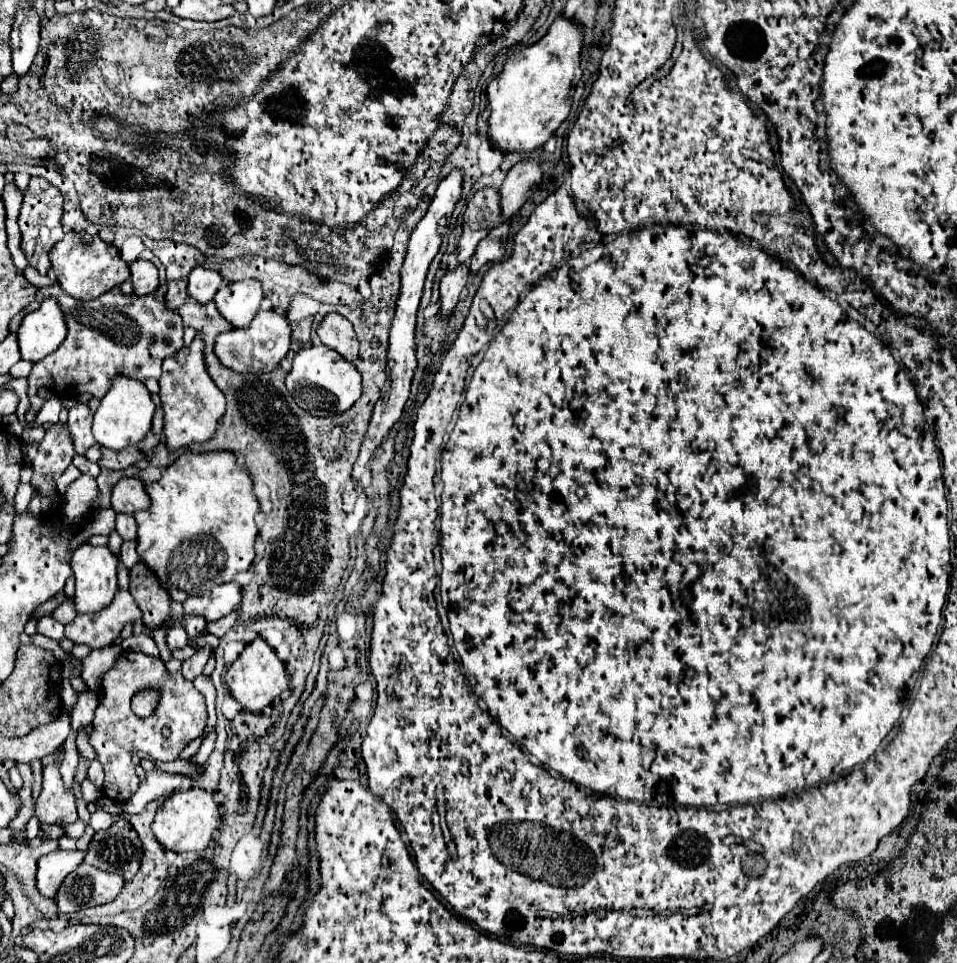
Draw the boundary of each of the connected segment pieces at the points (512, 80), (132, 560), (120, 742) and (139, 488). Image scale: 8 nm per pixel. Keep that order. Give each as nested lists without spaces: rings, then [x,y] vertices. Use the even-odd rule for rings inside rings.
[[[559,14],[549,32],[527,50],[511,54],[503,72],[487,86],[491,106],[489,138],[503,152],[531,152],[547,142],[571,110],[573,88],[583,76],[581,48],[585,40],[583,24]]]
[[[123,542],[121,546],[121,564],[131,570],[137,562],[141,562],[139,554],[137,554],[137,544],[135,542]]]
[[[123,652],[115,666],[103,676],[103,704],[95,710],[91,732],[91,746],[105,768],[105,796],[123,804],[135,794],[135,752],[155,756],[161,762],[173,762],[191,740],[203,736],[205,726],[205,698],[193,682],[185,680],[181,672],[169,672],[161,658],[153,658],[143,652]],[[143,686],[155,686],[161,692],[159,708],[151,718],[137,718],[131,712],[131,698]],[[163,726],[171,730],[169,736],[163,736]]]
[[[123,478],[115,484],[111,494],[111,506],[119,514],[135,514],[149,506],[149,496],[143,482],[137,478]]]

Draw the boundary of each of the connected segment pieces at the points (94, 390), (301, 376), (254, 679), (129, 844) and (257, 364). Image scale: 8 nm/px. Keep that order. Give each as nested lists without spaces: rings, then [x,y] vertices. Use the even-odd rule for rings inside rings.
[[[113,288],[87,302],[69,298],[69,294],[63,292],[57,302],[65,314],[69,334],[53,354],[33,364],[28,376],[29,396],[35,396],[39,388],[45,386],[55,392],[63,392],[57,394],[63,398],[89,392],[101,400],[109,390],[113,376],[125,374],[137,380],[157,380],[161,376],[161,362],[185,346],[181,316],[167,310],[165,298],[157,292],[137,296],[123,294],[121,288]]]
[[[307,346],[293,358],[293,368],[287,374],[287,390],[311,416],[333,416],[347,412],[361,398],[361,374],[351,364],[345,362],[335,350],[327,346]]]
[[[257,638],[245,646],[245,650],[239,654],[239,658],[229,666],[225,682],[231,690],[231,696],[249,712],[263,712],[269,704],[273,704],[275,698],[289,686],[289,678],[285,672],[285,664],[277,658],[277,654],[271,650],[271,646],[263,640]]]
[[[125,818],[117,820],[109,830],[97,832],[85,852],[85,862],[97,866],[103,872],[121,874],[127,882],[137,874],[141,866],[143,846]]]
[[[275,310],[259,312],[255,320],[247,328],[235,328],[231,332],[225,332],[217,336],[215,354],[219,360],[235,370],[235,372],[271,372],[279,366],[279,362],[285,358],[285,354],[291,348],[291,324],[285,316],[279,316]]]

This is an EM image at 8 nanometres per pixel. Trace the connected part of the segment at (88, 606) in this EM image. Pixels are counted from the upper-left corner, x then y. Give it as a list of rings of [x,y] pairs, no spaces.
[[[81,544],[73,554],[73,574],[75,574],[75,612],[77,614],[93,614],[103,610],[113,600],[115,592],[119,590],[117,584],[117,556],[107,546],[91,546]]]

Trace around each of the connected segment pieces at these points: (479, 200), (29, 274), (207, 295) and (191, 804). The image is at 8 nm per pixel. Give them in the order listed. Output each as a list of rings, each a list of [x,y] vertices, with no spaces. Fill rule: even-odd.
[[[481,188],[473,194],[463,216],[463,234],[459,238],[459,264],[469,264],[477,244],[501,222],[501,202],[497,202],[497,188]]]
[[[31,266],[25,268],[25,278],[29,280],[29,284],[33,284],[35,288],[43,288],[43,286],[51,286],[53,280],[47,278],[47,276],[37,276],[35,270],[31,270]]]
[[[197,266],[197,268],[193,268],[191,274],[189,274],[189,282],[187,282],[189,286],[187,286],[187,290],[189,290],[189,294],[191,294],[197,302],[205,304],[205,302],[213,300],[213,296],[217,294],[221,280],[223,280],[221,274],[217,274],[215,270]]]
[[[189,788],[183,792],[173,792],[157,808],[151,828],[153,828],[155,838],[161,842],[165,850],[201,852],[211,844],[213,832],[219,828],[219,824],[221,824],[221,812],[219,812],[219,804],[215,802],[213,794],[209,794],[203,788]]]

